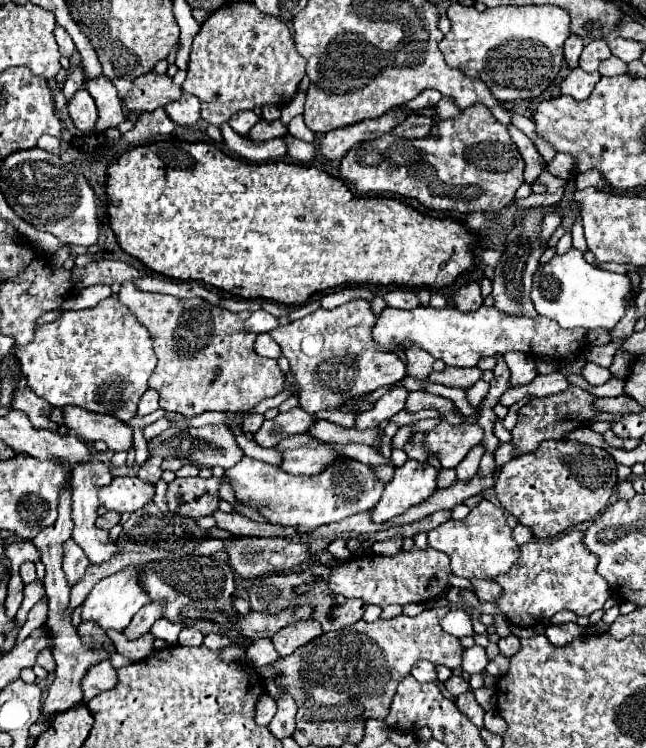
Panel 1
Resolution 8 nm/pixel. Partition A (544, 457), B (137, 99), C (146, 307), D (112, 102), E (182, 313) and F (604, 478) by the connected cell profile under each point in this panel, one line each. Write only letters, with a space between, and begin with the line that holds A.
A F
B
C E
D

